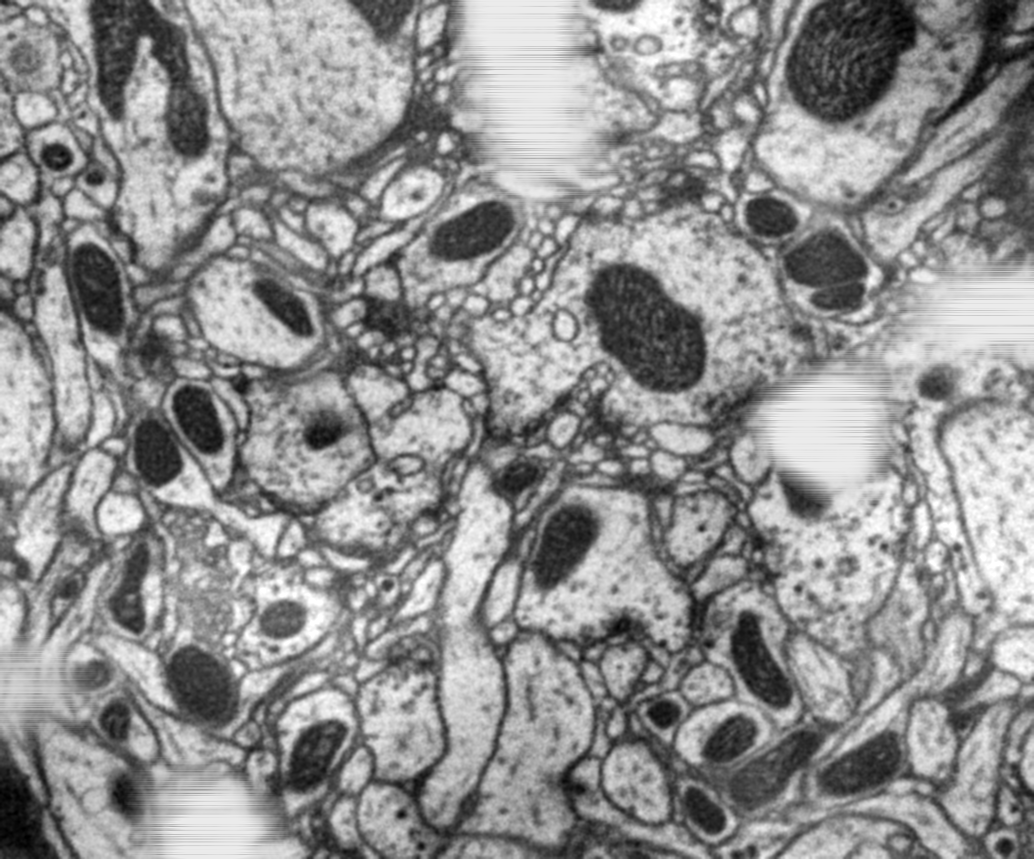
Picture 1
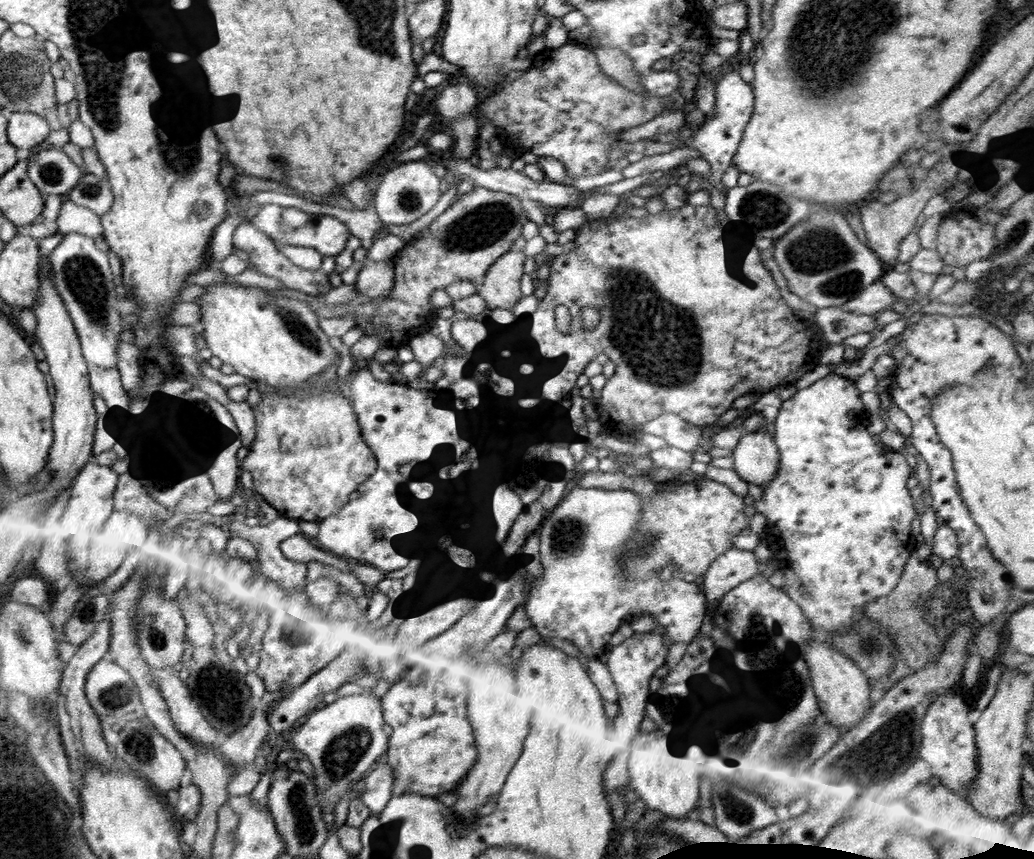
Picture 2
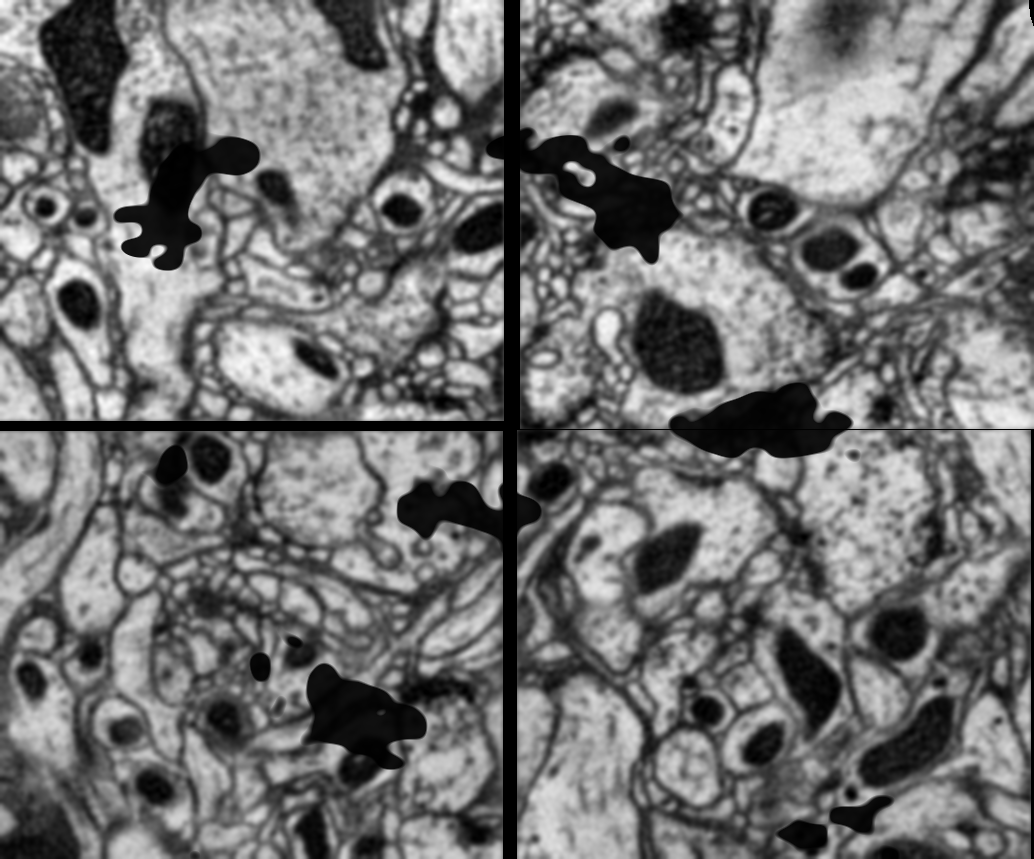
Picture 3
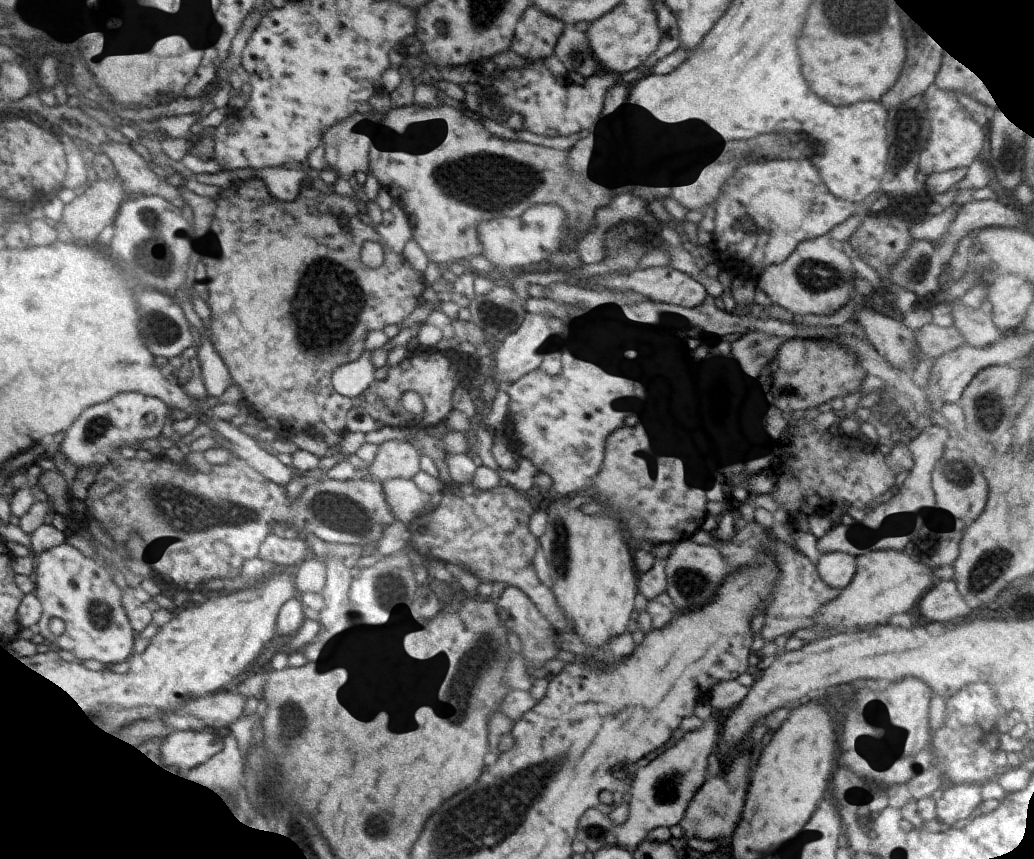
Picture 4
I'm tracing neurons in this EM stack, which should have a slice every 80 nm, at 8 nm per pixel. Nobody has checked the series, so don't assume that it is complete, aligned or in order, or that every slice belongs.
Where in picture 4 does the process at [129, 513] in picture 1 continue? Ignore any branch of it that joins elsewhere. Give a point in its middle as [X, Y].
[836, 569]

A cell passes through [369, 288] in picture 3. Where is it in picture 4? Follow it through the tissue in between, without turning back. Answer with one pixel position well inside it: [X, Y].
[369, 743]

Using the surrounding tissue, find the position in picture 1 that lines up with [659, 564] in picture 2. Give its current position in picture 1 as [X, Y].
[653, 568]

